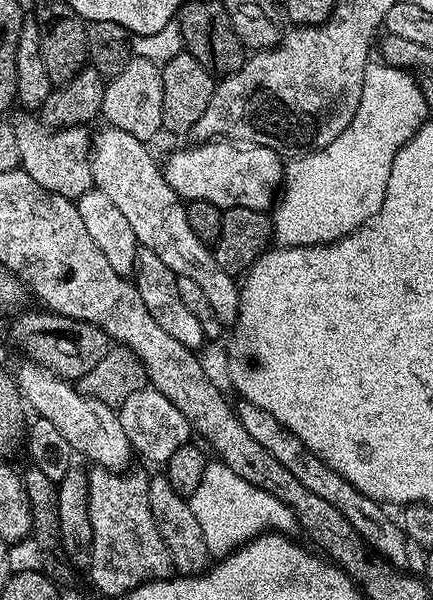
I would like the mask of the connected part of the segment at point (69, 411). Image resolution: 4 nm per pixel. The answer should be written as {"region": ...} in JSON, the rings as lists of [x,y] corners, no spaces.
{"region":[[[33,362],[25,363],[19,366],[18,372],[16,371],[16,383],[23,401],[29,407],[31,404],[41,419],[52,422],[52,426],[56,426],[56,430],[64,434],[71,453],[78,455],[79,452],[84,459],[91,460],[91,465],[107,468],[109,472],[129,469],[132,449],[128,442],[128,434],[124,434],[124,426],[120,426],[117,411],[111,405],[86,395],[71,381],[54,375],[52,369]]]}

